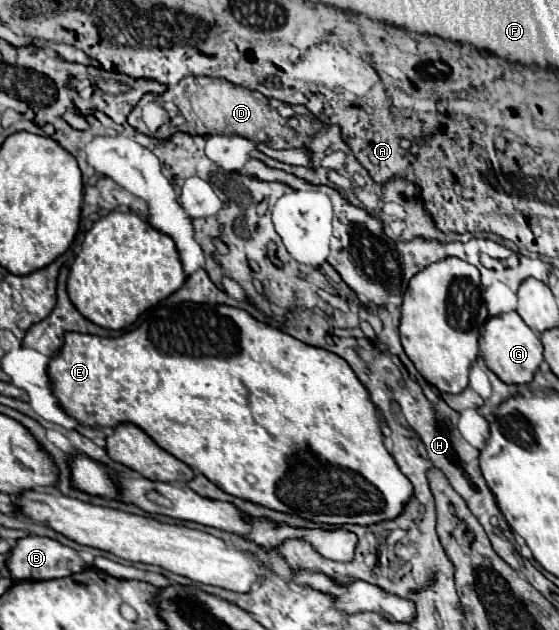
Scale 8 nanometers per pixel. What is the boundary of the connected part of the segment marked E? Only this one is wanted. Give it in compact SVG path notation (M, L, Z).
M180 303L172 307L158 305L152 309L152 319L148 319L148 323L142 323L136 329L116 339L108 339L108 337L102 339L84 333L66 333L60 353L50 359L48 381L62 409L80 425L116 427L118 423L134 423L148 437L152 437L164 451L172 453L192 469L204 473L212 483L216 483L226 493L266 505L276 511L296 513L318 525L344 525L344 523L370 525L370 523L394 519L402 513L404 503L412 497L412 483L402 475L396 461L392 459L392 455L386 451L382 443L382 431L378 423L380 413L372 405L368 391L358 381L350 365L342 357L330 351L310 347L278 329L272 329L256 321L244 309L226 307L226 305L198 305L198 303Z

